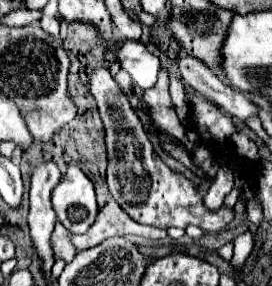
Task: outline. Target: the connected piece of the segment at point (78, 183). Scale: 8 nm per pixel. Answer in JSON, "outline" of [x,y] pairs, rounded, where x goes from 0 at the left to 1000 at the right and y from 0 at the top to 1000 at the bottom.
{"outline":[[[254,577],[221,647],[191,675],[213,773],[257,815],[316,815],[360,745],[338,633],[279,577]]]}

